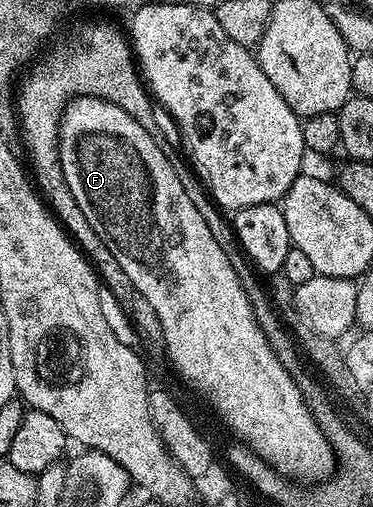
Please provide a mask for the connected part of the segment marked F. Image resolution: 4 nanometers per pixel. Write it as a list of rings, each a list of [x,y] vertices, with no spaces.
[[[78,95],[68,100],[64,105],[62,114],[58,119],[58,138],[60,141],[60,160],[62,161],[62,173],[66,177],[66,185],[70,185],[70,193],[74,193],[74,201],[78,201],[78,209],[82,209],[82,217],[90,221],[90,229],[102,237],[106,249],[114,253],[114,261],[122,265],[126,272],[126,277],[130,277],[134,289],[138,289],[140,299],[146,304],[147,310],[157,314],[158,325],[164,334],[162,351],[168,354],[168,359],[172,362],[172,367],[197,391],[198,394],[204,395],[204,399],[210,406],[216,410],[216,415],[233,431],[235,438],[240,440],[261,459],[265,459],[269,465],[280,473],[288,474],[292,477],[303,477],[307,480],[315,480],[327,474],[328,464],[333,464],[334,456],[332,446],[322,437],[320,427],[316,424],[316,419],[312,415],[311,409],[308,408],[308,402],[304,400],[304,394],[298,389],[296,380],[292,372],[280,364],[280,359],[274,353],[274,349],[268,344],[268,339],[262,333],[258,321],[254,317],[254,309],[246,297],[246,293],[240,284],[238,273],[234,265],[230,265],[230,257],[214,241],[214,233],[210,233],[210,225],[206,225],[206,217],[198,213],[198,205],[186,197],[186,189],[182,189],[182,181],[178,181],[178,173],[174,165],[166,157],[164,147],[156,144],[157,136],[153,132],[142,129],[126,109],[122,109],[113,103],[107,103],[99,95]]]

